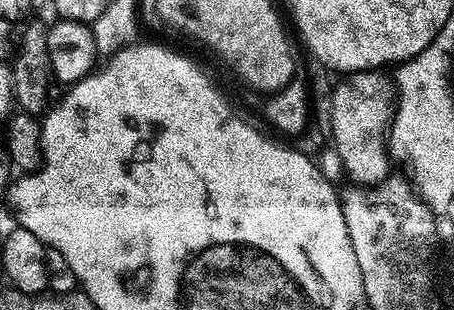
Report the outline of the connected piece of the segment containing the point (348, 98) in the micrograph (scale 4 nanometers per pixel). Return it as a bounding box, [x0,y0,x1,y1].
[331,71,396,185]

